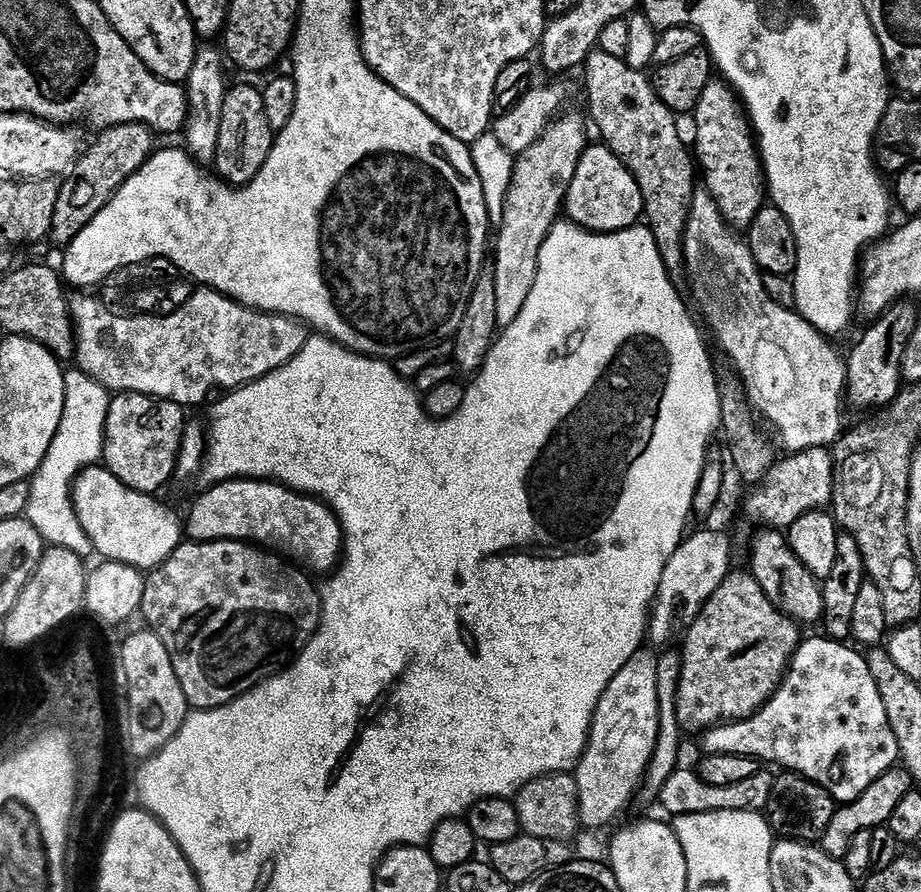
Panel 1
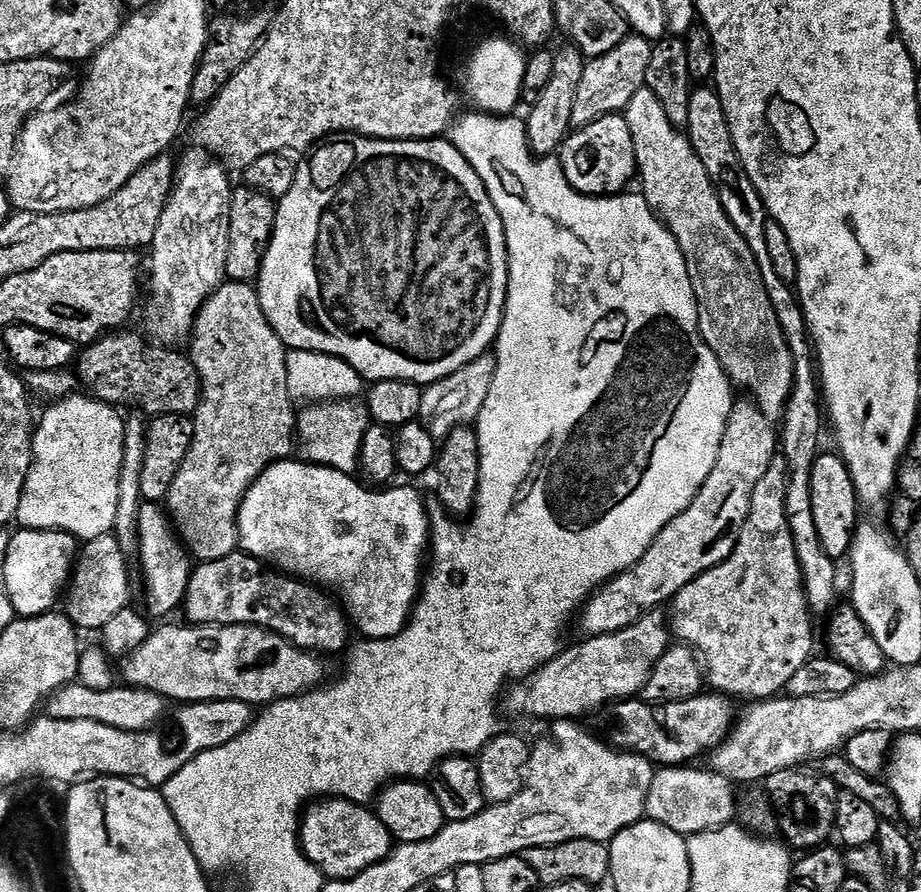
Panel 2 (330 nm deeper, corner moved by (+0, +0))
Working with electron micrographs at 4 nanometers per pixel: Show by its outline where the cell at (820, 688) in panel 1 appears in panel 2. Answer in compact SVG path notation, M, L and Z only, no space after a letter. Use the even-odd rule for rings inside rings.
M701 694L663 705L664 720L653 705L640 698L621 700L615 705L616 720L624 727L628 740L639 755L656 766L684 766L696 762L703 752L711 753L727 739L734 725L733 701L723 694Z

